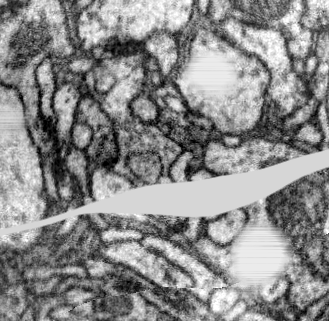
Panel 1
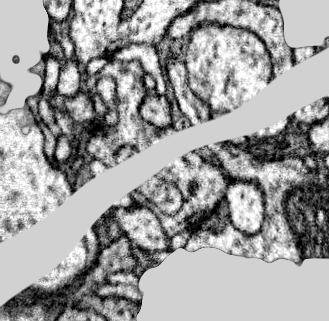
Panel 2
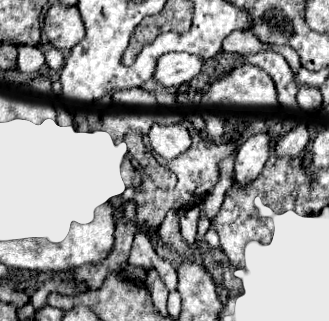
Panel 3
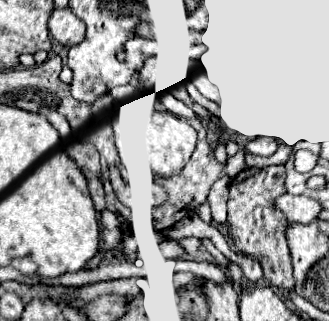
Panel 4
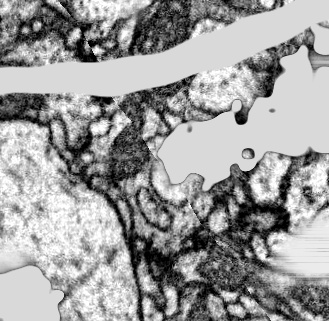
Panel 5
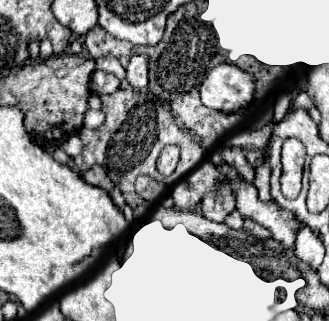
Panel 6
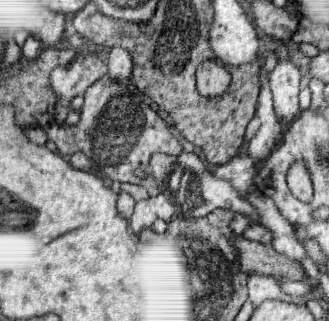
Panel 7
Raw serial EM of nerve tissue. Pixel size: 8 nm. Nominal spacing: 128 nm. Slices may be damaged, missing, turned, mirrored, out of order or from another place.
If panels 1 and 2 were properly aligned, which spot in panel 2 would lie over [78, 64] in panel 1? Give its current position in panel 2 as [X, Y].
[83, 60]

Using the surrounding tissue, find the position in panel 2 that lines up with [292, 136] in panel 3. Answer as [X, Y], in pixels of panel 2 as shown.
[296, 168]

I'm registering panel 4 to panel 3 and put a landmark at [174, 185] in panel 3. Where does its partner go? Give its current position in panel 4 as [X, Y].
[173, 195]

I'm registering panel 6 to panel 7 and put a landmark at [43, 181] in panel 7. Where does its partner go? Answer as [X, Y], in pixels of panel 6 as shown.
[52, 200]

